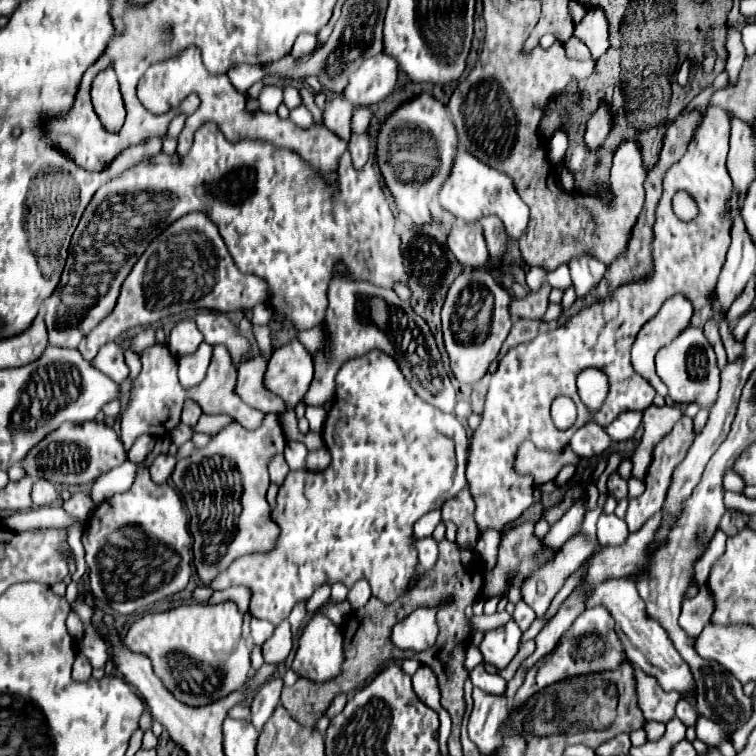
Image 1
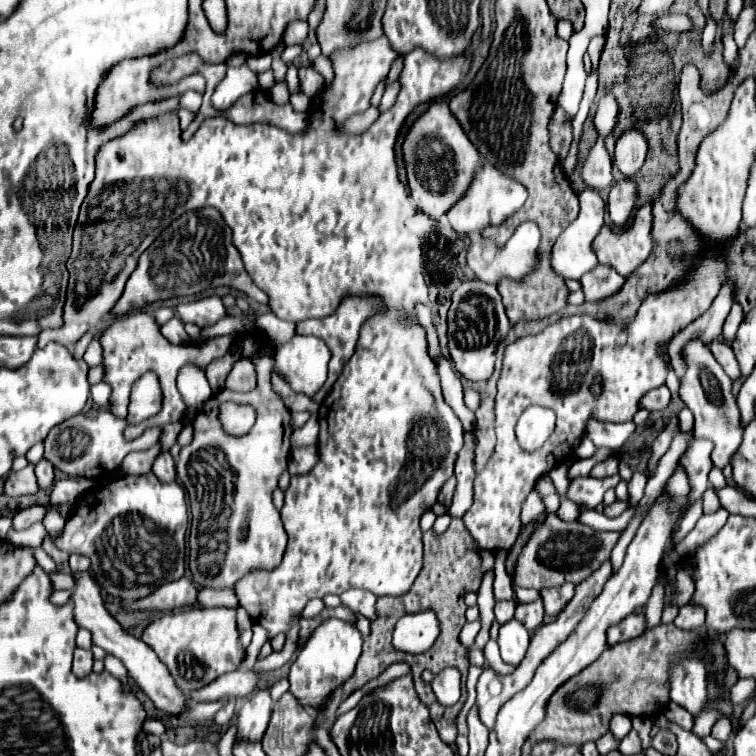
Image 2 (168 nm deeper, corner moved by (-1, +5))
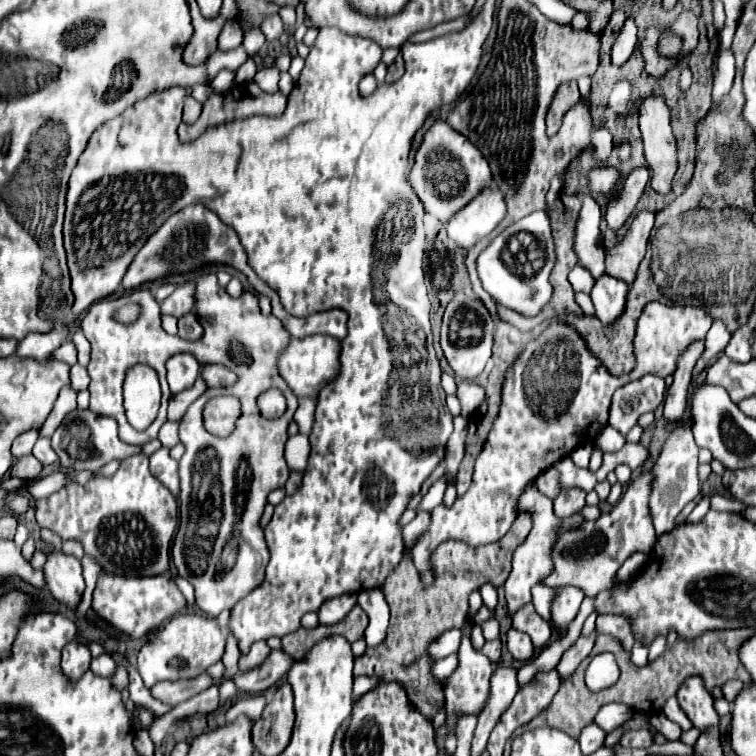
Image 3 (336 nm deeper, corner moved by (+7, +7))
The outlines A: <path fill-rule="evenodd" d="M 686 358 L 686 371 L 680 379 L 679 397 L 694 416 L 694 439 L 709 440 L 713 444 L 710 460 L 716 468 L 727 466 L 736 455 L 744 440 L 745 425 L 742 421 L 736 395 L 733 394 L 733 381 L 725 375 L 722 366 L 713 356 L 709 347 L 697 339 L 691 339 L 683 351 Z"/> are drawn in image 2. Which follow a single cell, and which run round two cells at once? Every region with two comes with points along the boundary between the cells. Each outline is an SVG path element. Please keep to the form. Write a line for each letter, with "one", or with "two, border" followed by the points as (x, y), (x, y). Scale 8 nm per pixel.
A: one

